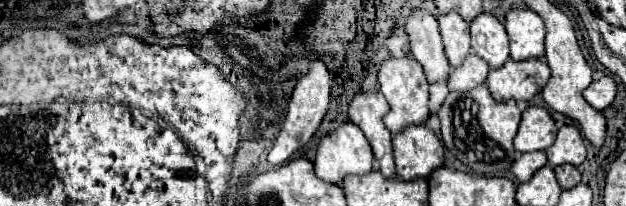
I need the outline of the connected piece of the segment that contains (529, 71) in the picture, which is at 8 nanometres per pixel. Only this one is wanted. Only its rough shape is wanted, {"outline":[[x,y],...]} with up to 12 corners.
{"outline":[[506,60],[488,74],[498,102],[532,100],[550,78],[546,60]]}

